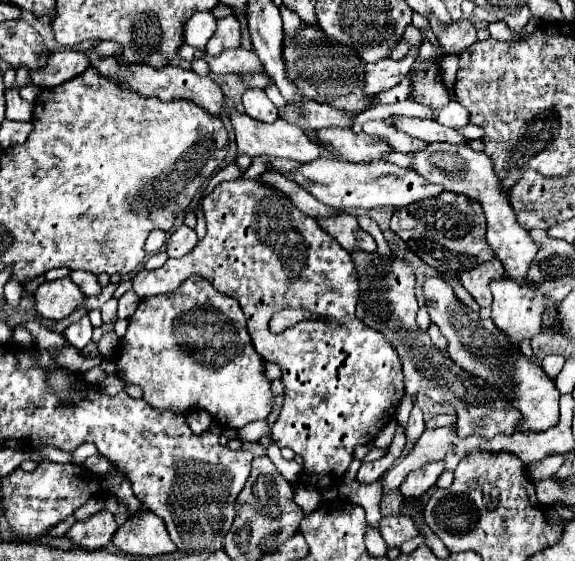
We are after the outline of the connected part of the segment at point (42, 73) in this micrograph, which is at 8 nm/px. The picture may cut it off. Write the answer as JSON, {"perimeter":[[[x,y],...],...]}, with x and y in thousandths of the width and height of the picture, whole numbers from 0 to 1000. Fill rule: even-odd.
{"perimeter":[[[113,89],[89,98],[78,119],[52,127],[52,132],[61,150],[75,150],[85,157],[144,132],[151,121],[158,121],[158,111],[144,93]]]}

